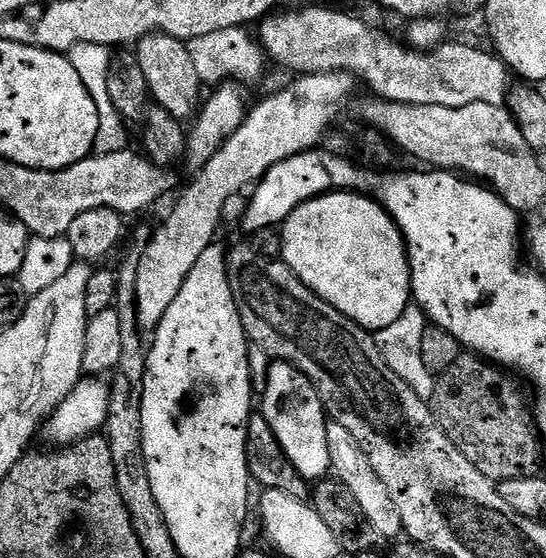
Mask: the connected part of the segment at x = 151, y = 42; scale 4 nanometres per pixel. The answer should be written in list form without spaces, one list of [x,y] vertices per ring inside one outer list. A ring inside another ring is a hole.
[[[152,32],[138,41],[134,53],[146,76],[148,94],[155,107],[166,110],[166,114],[170,114],[175,120],[191,121],[202,104],[202,82],[198,78],[198,70],[194,70],[194,58],[190,58],[187,43],[170,34]]]

